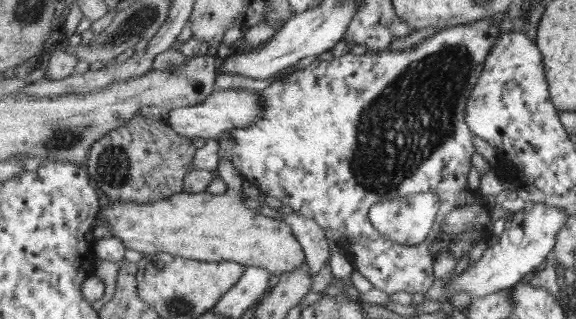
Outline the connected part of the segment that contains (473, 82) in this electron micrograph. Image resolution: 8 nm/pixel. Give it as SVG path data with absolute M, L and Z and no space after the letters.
M493 17L481 19L474 22L459 24L454 27L440 29L431 37L418 42L415 46L408 50L391 52L390 50L381 52L366 52L363 55L341 54L335 56L330 62L316 61L309 66L298 70L282 80L277 80L270 84L260 93L262 97L262 120L245 128L231 129L225 131L217 140L220 143L218 149L218 158L220 165L223 160L231 160L233 166L238 169L242 177L251 185L258 188L261 193L266 196L274 196L285 205L293 208L293 212L303 215L317 221L323 227L328 240L334 241L336 244L344 247L346 252L354 253L354 264L356 270L370 281L374 288L382 290L385 293L409 292L409 294L425 293L431 290L435 284L435 272L433 272L433 260L438 255L431 254L429 248L413 248L407 244L396 243L388 236L383 235L374 227L370 219L371 207L375 203L385 200L391 200L405 195L414 195L415 193L433 192L441 197L441 206L437 215L435 232L429 233L427 239L422 243L425 246L431 244L437 234L441 231L441 224L445 220L445 214L455 211L462 202L463 189L469 187L468 172L471 171L471 156L475 154L475 146L473 146L473 136L476 134L471 130L470 125L466 122L466 105L469 104L470 94L473 88L477 87L478 81L482 76L483 68L485 68L486 56L491 53L494 45L498 43L497 38L501 36L499 24L493 24Z

